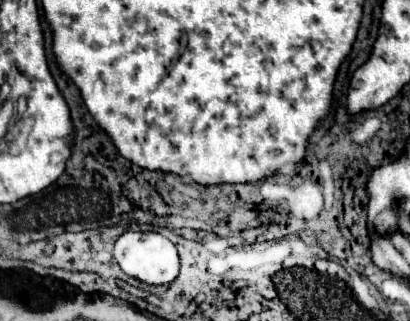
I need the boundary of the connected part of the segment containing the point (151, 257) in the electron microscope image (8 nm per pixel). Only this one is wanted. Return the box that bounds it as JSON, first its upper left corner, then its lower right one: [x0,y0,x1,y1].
[114,232,180,284]

